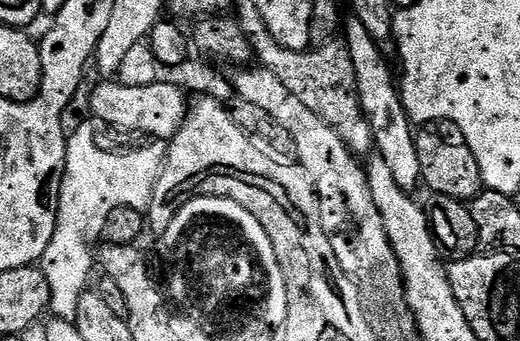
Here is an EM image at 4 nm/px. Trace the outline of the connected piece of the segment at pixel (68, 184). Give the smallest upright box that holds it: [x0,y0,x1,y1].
[40,120,169,320]

